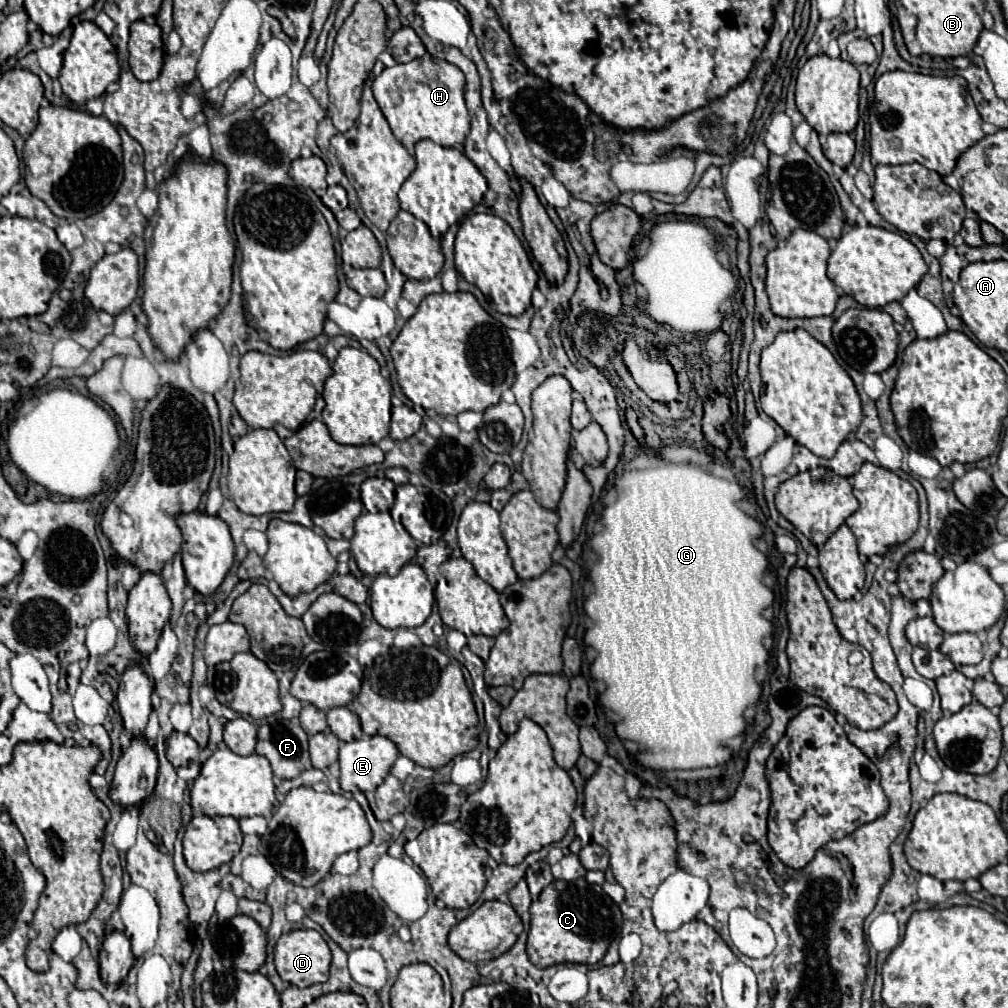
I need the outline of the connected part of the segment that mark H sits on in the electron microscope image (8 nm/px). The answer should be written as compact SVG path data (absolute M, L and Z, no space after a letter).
M424 54L408 64L384 68L384 72L376 76L372 92L396 140L406 148L412 148L420 140L456 148L464 144L470 132L470 116L464 104L464 74L446 60Z

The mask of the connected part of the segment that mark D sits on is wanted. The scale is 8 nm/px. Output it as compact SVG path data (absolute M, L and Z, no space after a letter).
M290 930L278 938L276 948L274 948L274 964L276 964L280 978L298 988L326 982L330 960L332 960L330 948L316 930Z

